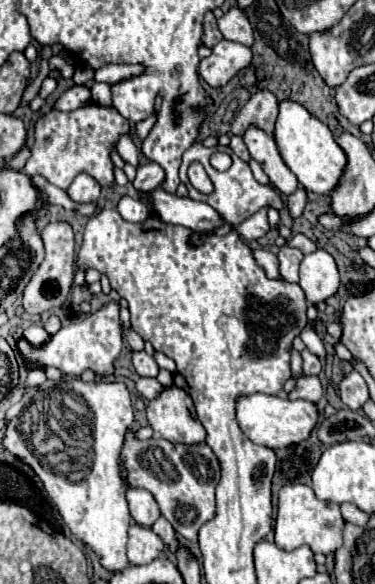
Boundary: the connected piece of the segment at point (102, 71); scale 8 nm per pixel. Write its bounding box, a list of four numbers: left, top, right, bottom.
[94,63,146,85]

